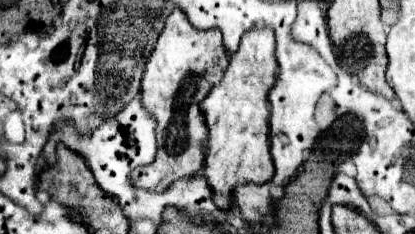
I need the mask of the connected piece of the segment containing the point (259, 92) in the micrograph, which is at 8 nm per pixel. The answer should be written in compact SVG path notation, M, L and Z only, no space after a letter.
M269 26L253 28L241 38L239 50L231 54L231 62L221 82L211 90L201 104L203 116L209 128L205 176L213 190L213 200L221 208L229 208L231 192L241 180L257 184L267 182L275 168L269 154L269 100L267 94L277 76L275 58L275 34Z

